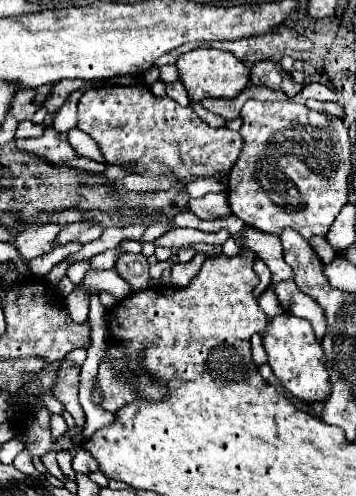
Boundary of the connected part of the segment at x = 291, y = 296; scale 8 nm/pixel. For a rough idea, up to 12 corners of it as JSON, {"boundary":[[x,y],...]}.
{"boundary":[[294,281],[276,285],[286,313],[308,319],[324,337],[324,309],[304,295]]}

